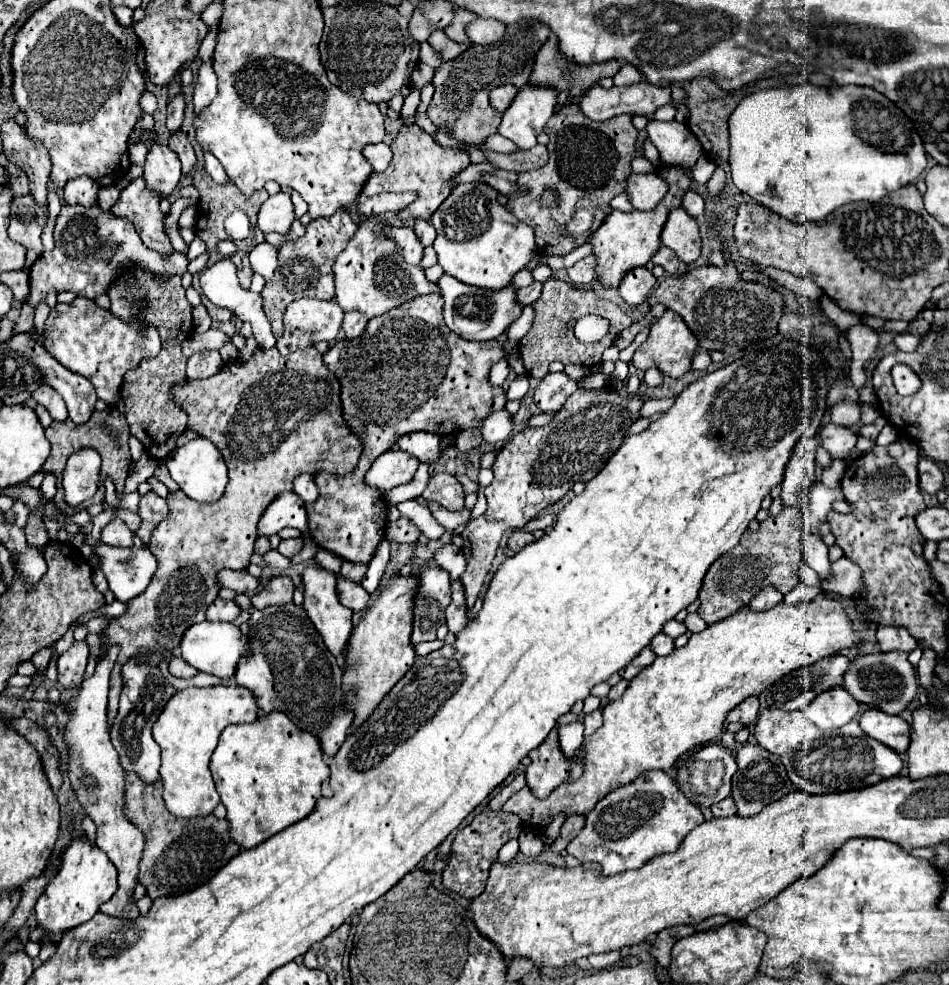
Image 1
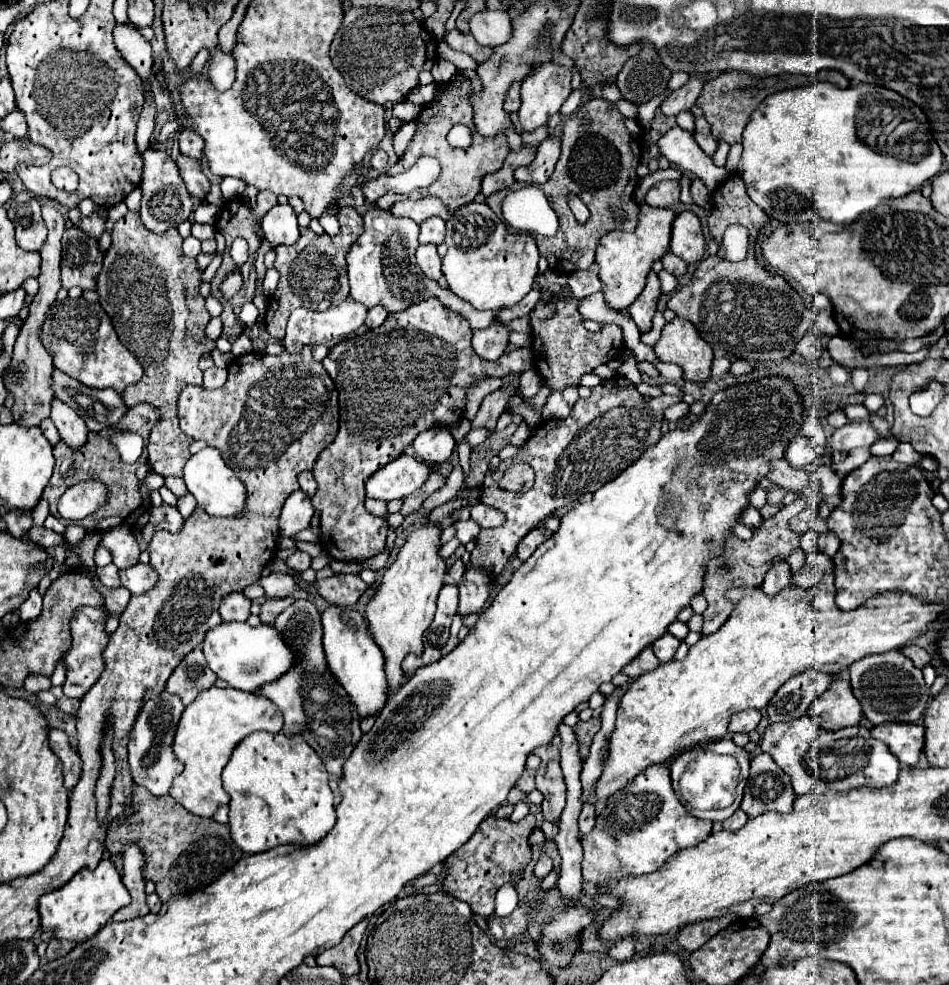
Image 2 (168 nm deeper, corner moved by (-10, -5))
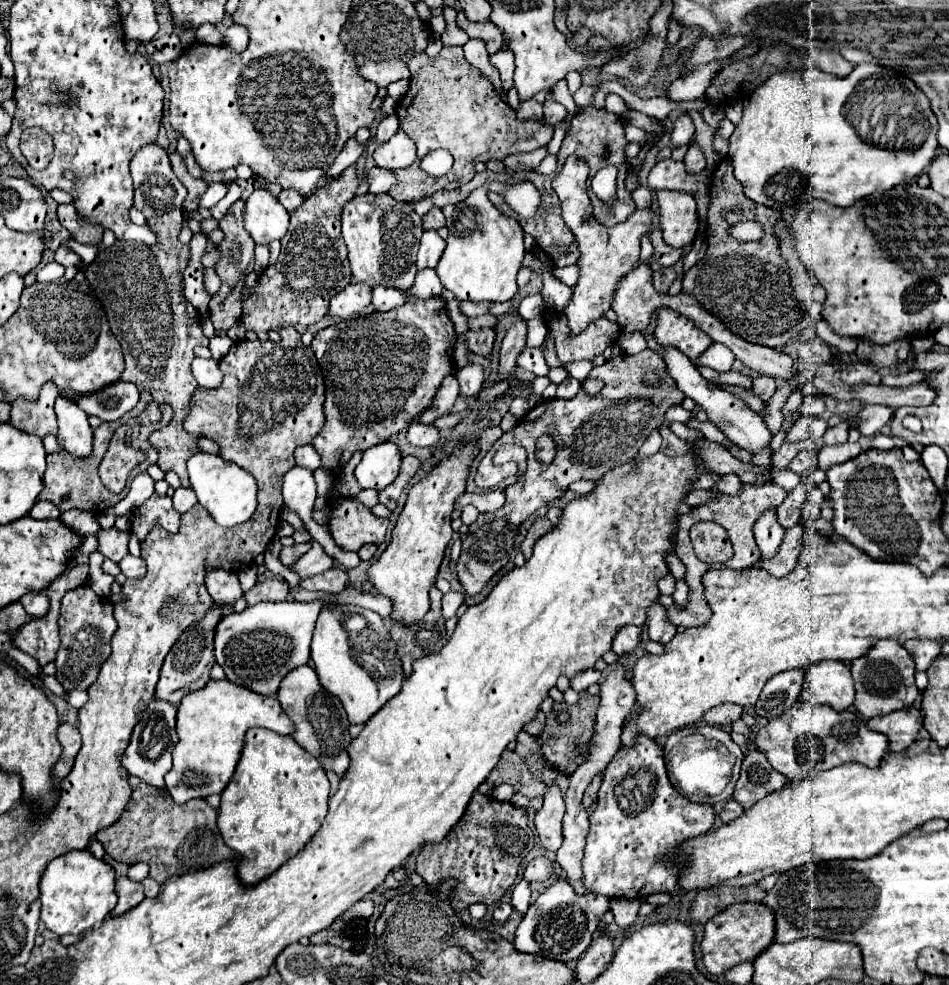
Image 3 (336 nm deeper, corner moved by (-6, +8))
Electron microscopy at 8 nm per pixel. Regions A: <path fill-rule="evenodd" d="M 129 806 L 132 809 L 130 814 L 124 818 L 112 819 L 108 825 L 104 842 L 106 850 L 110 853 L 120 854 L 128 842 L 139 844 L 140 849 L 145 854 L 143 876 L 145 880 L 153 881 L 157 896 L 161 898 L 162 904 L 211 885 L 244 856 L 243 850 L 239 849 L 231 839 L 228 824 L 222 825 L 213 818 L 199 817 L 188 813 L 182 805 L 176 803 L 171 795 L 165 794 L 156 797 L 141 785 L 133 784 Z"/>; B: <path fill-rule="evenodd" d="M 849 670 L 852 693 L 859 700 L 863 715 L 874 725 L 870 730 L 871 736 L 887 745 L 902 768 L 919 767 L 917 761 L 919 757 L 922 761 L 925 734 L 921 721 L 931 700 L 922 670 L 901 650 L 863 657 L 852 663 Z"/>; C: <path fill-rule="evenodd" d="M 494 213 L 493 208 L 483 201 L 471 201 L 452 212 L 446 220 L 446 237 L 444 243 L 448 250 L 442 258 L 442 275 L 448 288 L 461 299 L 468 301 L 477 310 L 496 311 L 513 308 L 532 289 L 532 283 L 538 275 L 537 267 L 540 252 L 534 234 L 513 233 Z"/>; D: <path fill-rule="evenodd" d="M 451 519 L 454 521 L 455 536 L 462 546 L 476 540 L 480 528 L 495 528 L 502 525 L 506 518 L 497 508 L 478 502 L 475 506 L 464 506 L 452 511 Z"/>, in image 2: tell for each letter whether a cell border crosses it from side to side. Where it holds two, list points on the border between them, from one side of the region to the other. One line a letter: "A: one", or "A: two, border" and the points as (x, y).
A: one
B: two, border (921, 722), (899, 723), (887, 721), (874, 725)
C: one
D: two, border (454, 522), (462, 519), (473, 520), (479, 528)

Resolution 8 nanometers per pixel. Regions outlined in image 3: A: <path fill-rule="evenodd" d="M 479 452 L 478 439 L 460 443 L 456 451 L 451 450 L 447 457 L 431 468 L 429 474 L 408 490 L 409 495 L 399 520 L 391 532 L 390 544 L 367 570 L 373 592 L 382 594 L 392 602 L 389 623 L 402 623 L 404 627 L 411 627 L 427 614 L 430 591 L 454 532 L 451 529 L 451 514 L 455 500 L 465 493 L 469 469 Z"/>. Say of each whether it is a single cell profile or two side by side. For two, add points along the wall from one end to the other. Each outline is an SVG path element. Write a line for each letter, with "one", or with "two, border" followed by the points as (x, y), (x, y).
A: one

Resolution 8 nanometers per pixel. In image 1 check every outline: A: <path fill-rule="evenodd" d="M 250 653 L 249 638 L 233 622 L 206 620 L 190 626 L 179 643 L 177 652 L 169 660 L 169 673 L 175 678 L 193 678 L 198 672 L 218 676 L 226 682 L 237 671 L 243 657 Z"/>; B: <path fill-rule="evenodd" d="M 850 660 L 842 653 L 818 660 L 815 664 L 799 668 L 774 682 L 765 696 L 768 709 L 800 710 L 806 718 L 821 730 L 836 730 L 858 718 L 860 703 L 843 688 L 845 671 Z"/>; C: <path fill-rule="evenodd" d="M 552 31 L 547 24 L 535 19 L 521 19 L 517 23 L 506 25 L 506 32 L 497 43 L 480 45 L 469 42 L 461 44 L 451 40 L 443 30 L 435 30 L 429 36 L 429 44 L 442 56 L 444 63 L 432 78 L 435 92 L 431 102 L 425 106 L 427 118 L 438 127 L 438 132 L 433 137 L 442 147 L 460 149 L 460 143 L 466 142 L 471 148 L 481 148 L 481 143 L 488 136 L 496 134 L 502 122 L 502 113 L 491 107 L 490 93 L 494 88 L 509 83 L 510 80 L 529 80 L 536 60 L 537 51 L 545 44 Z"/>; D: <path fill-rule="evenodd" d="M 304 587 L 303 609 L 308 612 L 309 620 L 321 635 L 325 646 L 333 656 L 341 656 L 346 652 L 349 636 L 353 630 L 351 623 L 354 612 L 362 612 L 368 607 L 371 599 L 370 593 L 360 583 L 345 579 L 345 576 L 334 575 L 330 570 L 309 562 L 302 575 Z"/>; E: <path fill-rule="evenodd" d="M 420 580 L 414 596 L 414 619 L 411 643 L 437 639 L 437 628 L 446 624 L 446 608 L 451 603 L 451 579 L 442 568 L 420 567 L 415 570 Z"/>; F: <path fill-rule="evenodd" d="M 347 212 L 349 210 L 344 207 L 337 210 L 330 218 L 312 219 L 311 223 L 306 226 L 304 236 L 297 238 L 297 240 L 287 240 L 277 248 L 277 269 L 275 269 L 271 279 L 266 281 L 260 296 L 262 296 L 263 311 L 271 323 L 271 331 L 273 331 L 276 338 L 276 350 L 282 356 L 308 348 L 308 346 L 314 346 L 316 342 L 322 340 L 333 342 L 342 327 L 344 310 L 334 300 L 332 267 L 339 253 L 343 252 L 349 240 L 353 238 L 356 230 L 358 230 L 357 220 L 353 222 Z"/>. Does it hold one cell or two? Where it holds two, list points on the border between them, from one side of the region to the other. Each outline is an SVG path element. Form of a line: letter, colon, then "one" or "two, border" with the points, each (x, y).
A: two, border (177, 652), (188, 663), (199, 671)
B: two, border (841, 685), (837, 684), (822, 691), (801, 708)
C: two, border (472, 43), (453, 59), (444, 61)
D: two, border (336, 575), (335, 588), (338, 600), (353, 612)
E: one
F: two, border (333, 299), (305, 296), (291, 301), (282, 315), (282, 333), (276, 338)

